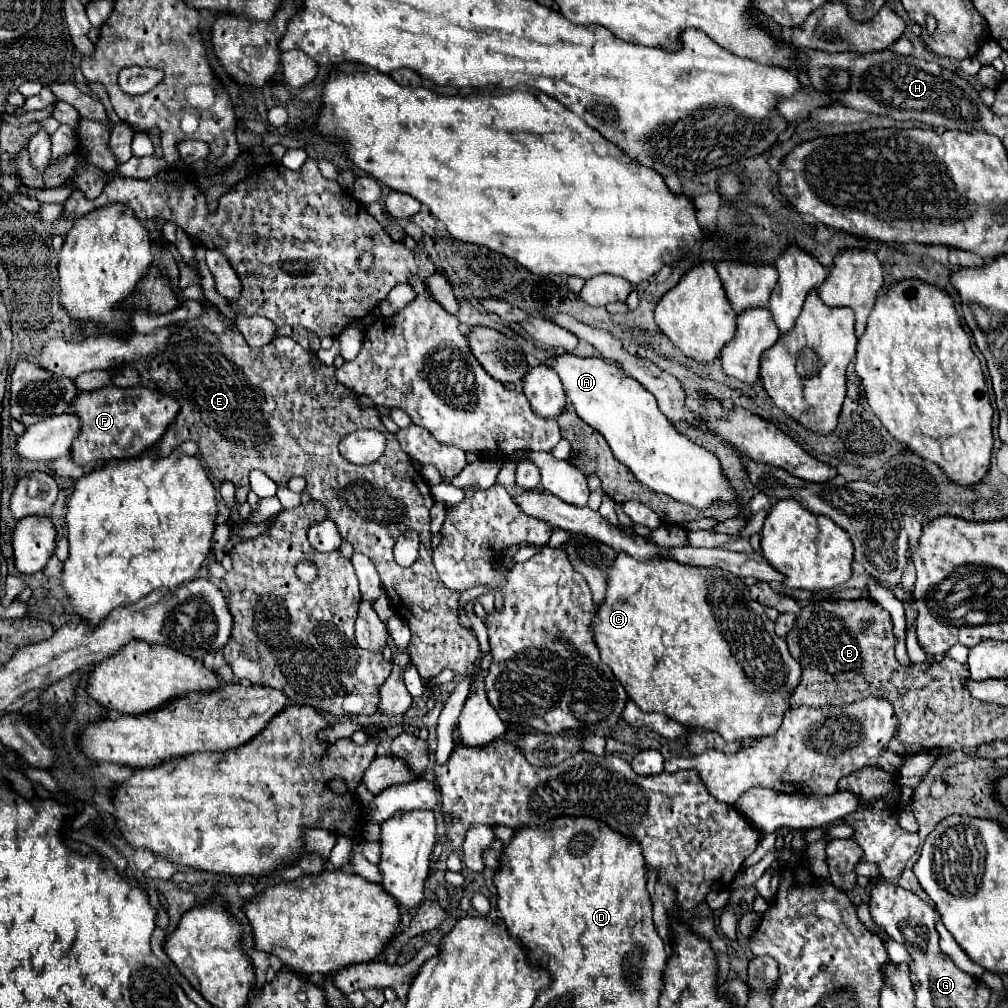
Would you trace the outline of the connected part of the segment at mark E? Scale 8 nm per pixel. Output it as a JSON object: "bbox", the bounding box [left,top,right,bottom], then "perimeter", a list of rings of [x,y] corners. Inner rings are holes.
{"bbox":[149,307,481,679],"perimeter":[[[205,307],[205,315],[201,319],[195,319],[187,325],[187,329],[181,329],[169,339],[165,351],[151,361],[149,373],[165,395],[171,395],[181,403],[177,419],[167,429],[165,437],[153,447],[159,451],[159,455],[167,457],[183,441],[197,441],[199,457],[205,461],[211,475],[217,481],[231,481],[235,485],[239,503],[247,501],[249,473],[253,469],[263,471],[279,487],[287,487],[287,481],[291,477],[303,477],[307,481],[309,495],[325,505],[325,517],[337,525],[341,539],[349,541],[355,553],[367,555],[377,567],[383,589],[387,591],[395,613],[407,621],[411,629],[409,653],[419,675],[423,679],[437,677],[445,667],[453,669],[457,677],[469,673],[481,655],[481,649],[475,633],[459,623],[459,593],[453,593],[441,585],[431,559],[417,559],[417,563],[411,567],[399,567],[393,559],[395,539],[405,529],[417,529],[421,539],[419,553],[431,553],[429,511],[435,505],[431,489],[427,481],[415,471],[409,455],[399,447],[395,435],[389,435],[391,443],[387,443],[385,453],[373,465],[349,465],[337,453],[337,445],[347,433],[359,429],[385,431],[385,425],[377,407],[361,407],[359,397],[353,393],[353,389],[343,385],[343,395],[333,395],[339,385],[335,379],[335,367],[323,365],[315,353],[303,349],[289,337],[283,337],[279,343],[271,341],[267,345],[267,357],[261,357],[261,351],[251,349],[245,343],[243,335],[237,333],[231,323],[225,323],[225,319],[221,319],[221,313],[215,307]]]}

